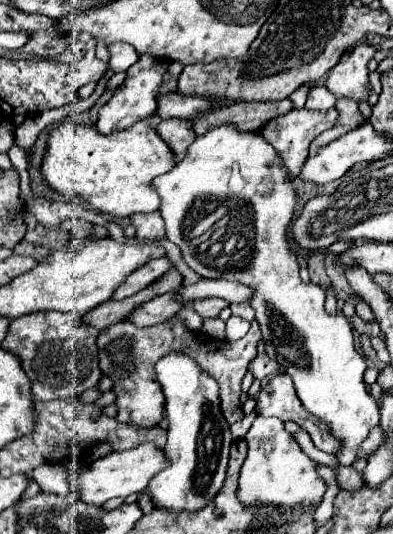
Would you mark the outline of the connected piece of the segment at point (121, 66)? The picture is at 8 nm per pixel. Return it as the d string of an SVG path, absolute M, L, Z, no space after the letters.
M111 44L109 48L109 68L115 72L125 72L131 64L137 62L139 54L129 44Z

